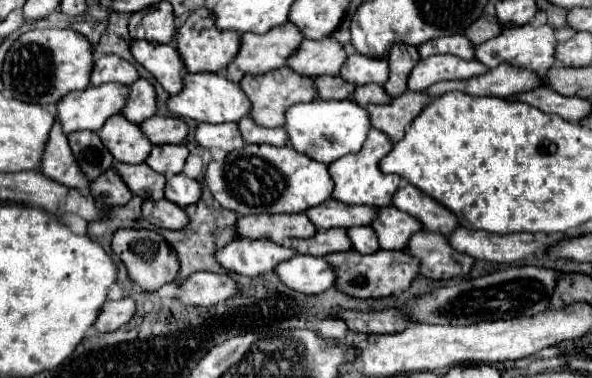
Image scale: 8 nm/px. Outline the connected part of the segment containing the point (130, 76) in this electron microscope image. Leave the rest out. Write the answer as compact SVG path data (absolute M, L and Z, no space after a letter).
M104 55L94 63L90 85L104 85L104 83L122 83L132 85L138 79L138 71L124 59L116 55Z

